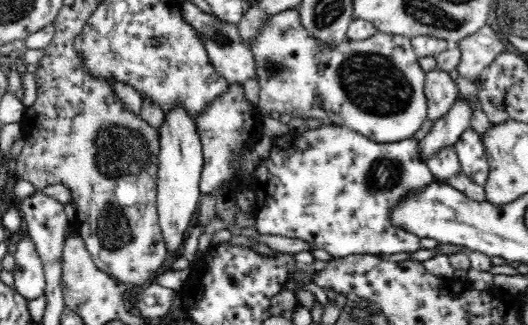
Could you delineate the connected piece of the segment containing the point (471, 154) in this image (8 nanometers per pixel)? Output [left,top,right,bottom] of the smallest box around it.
[453,126,490,186]

